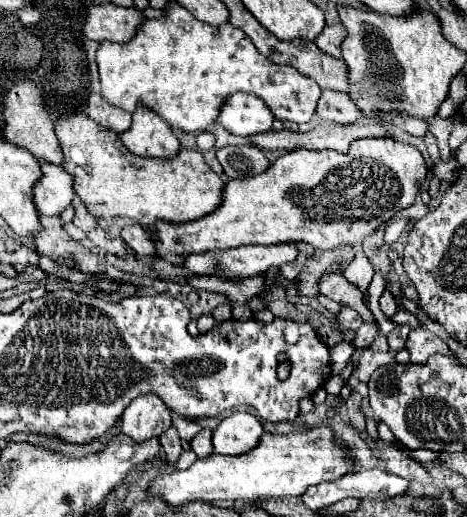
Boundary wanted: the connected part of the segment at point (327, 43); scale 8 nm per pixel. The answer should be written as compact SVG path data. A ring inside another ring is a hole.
M341 23L339 25L325 25L323 31L319 33L319 37L315 39L315 45L323 53L327 53L335 59L341 59L341 43L345 37L347 37L347 33L345 33L345 27Z

